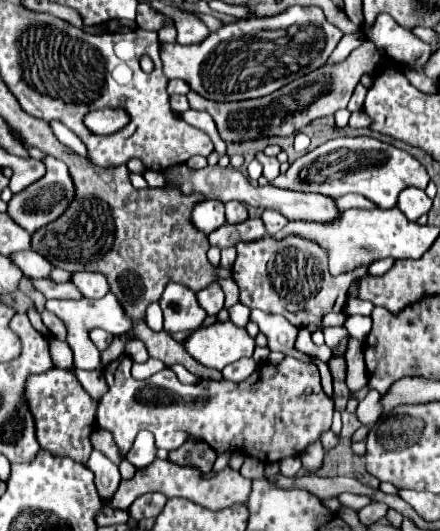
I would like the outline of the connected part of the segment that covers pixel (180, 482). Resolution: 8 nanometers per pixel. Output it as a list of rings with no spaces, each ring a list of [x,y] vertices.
[[[155,460],[149,466],[137,470],[131,480],[123,480],[119,484],[119,490],[115,492],[111,504],[121,506],[123,510],[127,510],[135,498],[139,498],[143,494],[149,494],[149,492],[161,492],[167,498],[175,498],[175,496],[185,498],[185,500],[191,500],[191,502],[195,502],[195,504],[199,504],[199,506],[203,506],[207,510],[217,512],[217,510],[223,510],[227,506],[233,506],[235,502],[247,502],[247,498],[251,494],[251,480],[243,478],[239,472],[235,472],[231,468],[221,470],[213,478],[205,478],[195,468],[177,466],[177,464],[169,462],[169,460]]]

